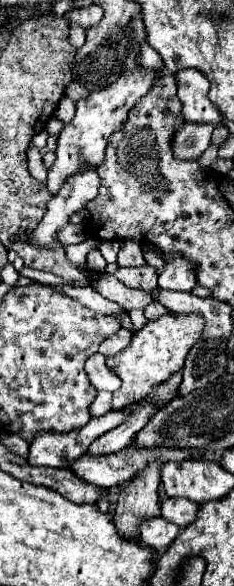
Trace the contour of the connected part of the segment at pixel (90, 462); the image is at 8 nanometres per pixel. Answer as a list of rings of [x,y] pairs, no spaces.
[[[129,445],[129,447],[125,447],[125,449],[117,451],[117,453],[101,455],[101,457],[85,453],[85,455],[81,455],[79,459],[75,459],[75,461],[69,465],[69,469],[73,471],[75,477],[83,479],[85,483],[91,483],[91,485],[95,485],[95,487],[107,489],[107,487],[113,487],[113,485],[131,481],[141,469],[147,467],[149,461],[157,461],[157,459],[159,459],[159,461],[167,463],[167,461],[183,461],[183,459],[189,459],[189,457],[193,457],[193,453],[187,451],[187,449],[185,449],[185,451],[181,451],[181,449],[167,449],[167,447],[159,447],[159,449],[139,449],[139,447],[131,447],[131,445]]]

